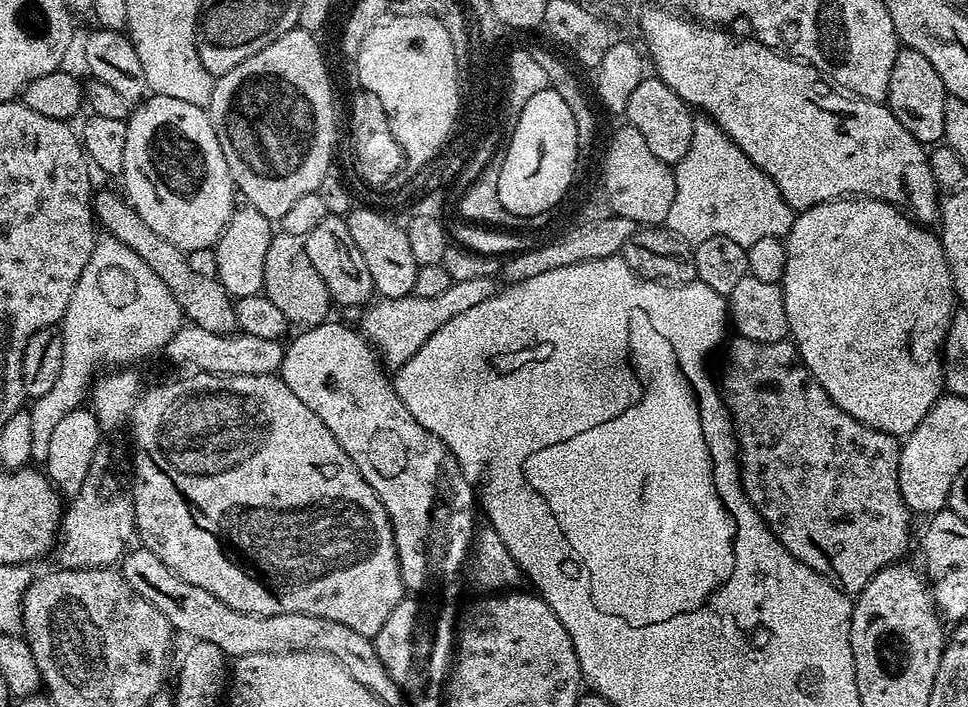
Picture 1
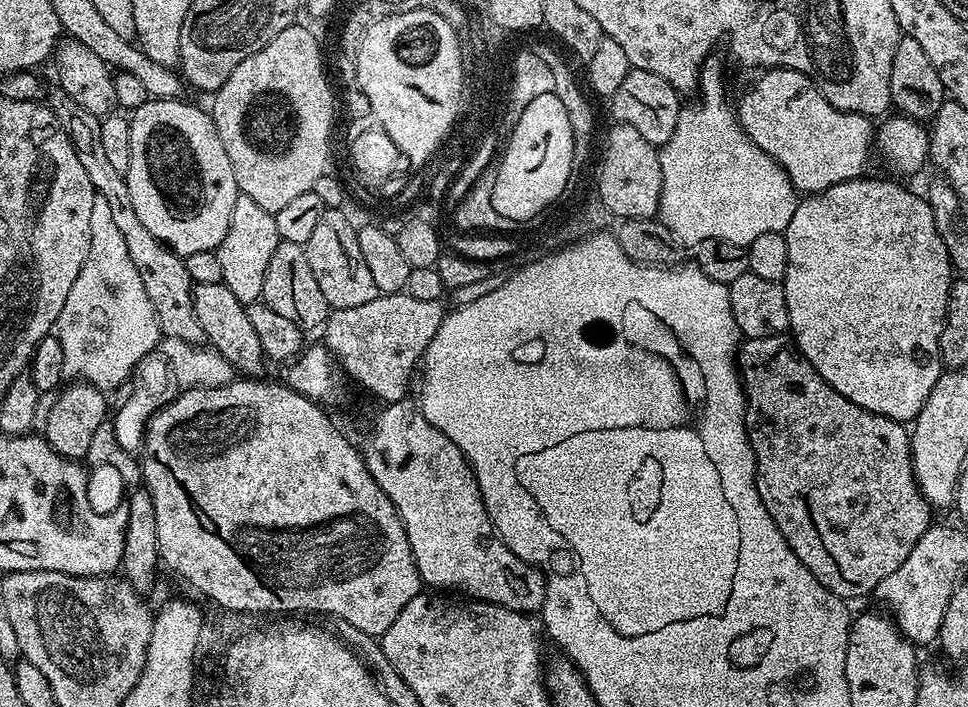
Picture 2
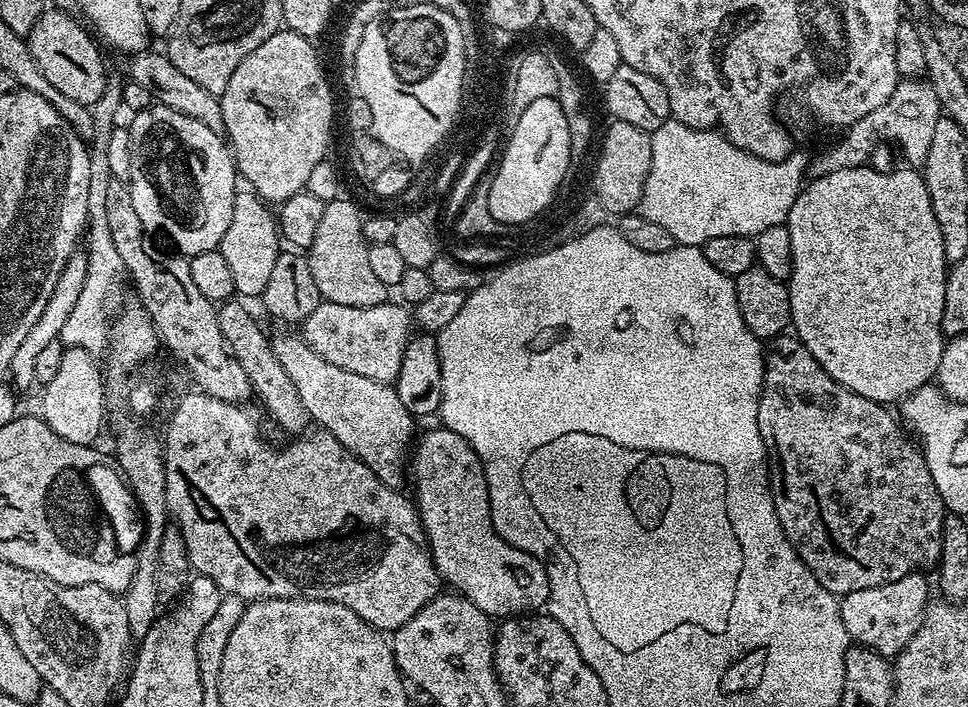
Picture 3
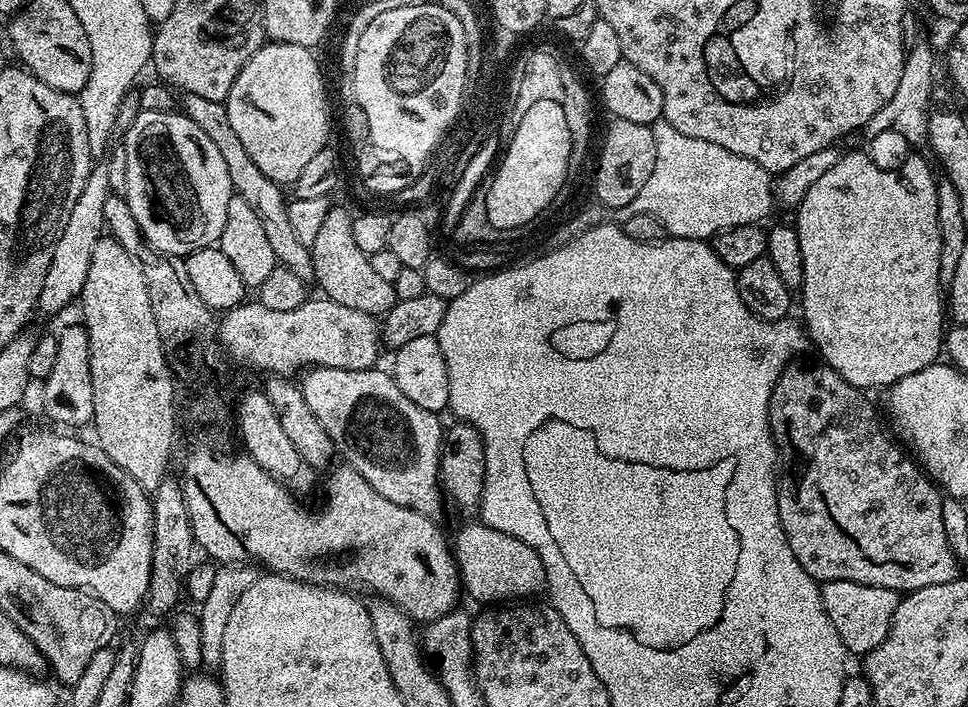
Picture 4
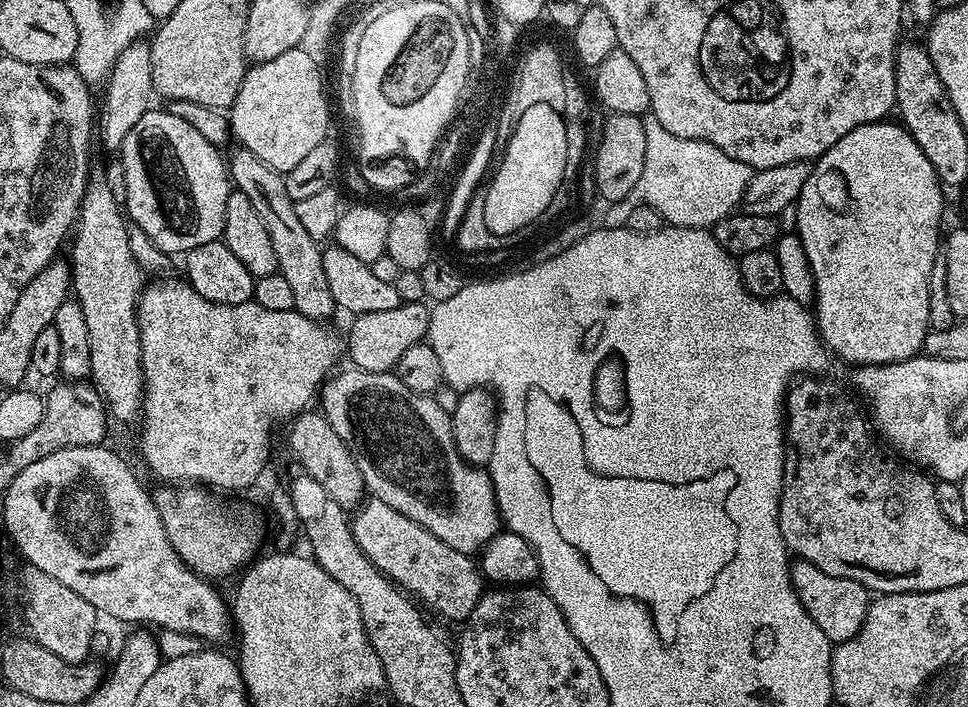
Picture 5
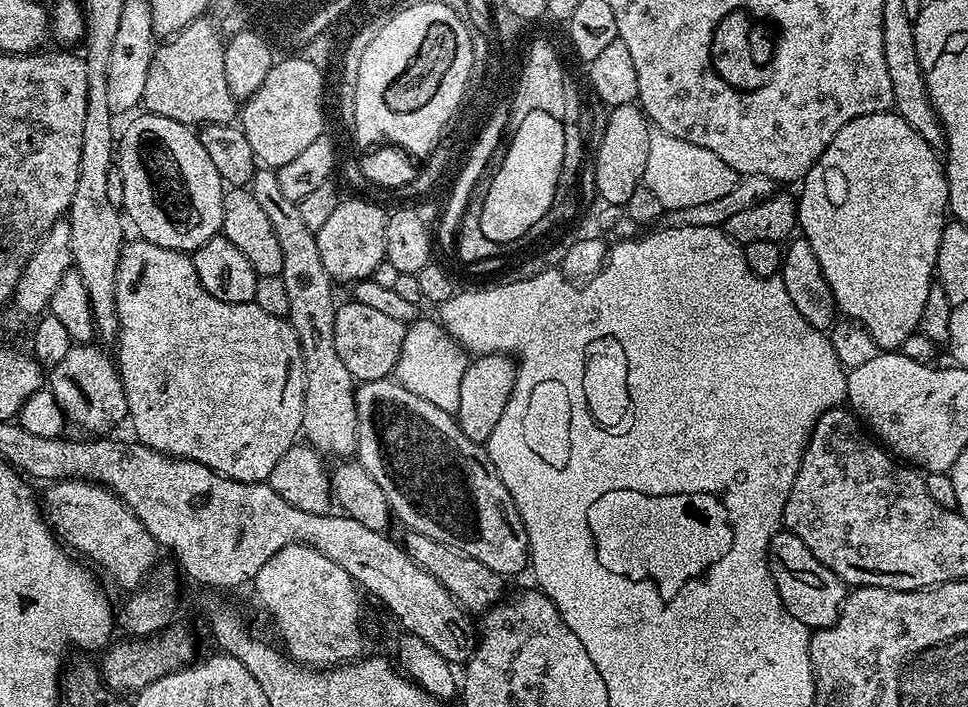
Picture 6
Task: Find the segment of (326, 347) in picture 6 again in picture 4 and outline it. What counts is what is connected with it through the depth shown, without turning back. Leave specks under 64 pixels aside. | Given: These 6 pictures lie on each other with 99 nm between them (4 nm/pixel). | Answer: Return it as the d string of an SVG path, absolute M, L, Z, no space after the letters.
M187 94L182 100L182 112L183 115L189 116L195 124L202 126L202 130L206 130L206 138L210 138L210 142L214 142L214 146L218 146L218 154L222 154L222 159L226 161L226 171L230 173L233 193L246 198L246 202L250 202L250 206L254 206L254 214L258 214L258 218L262 221L262 227L266 230L266 238L269 240L271 248L274 249L277 261L283 267L294 270L294 274L298 274L298 278L302 278L305 282L311 281L314 277L312 253L309 245L298 242L294 229L290 227L289 197L284 196L285 189L270 178L266 178L266 174L262 174L262 170L258 170L258 166L254 166L250 154L246 154L242 141L238 139L238 133L235 132L234 126L230 126L227 103L202 98L199 94Z

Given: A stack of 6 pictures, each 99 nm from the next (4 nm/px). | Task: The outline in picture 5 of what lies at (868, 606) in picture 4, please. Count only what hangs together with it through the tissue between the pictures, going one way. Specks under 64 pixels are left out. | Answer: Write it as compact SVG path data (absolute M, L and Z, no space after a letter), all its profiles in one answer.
M799 558L791 561L788 573L792 579L792 589L798 594L802 606L808 611L810 618L818 622L822 634L826 634L826 638L831 640L833 645L854 638L858 630L862 630L862 622L866 622L870 603L867 588L863 588L850 578L838 578L834 574L826 574L826 570L818 570L818 566Z

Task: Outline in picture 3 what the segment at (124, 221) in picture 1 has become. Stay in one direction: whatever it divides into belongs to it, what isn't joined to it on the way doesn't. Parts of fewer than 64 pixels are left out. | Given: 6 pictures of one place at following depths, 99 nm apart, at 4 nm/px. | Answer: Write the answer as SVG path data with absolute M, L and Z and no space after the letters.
M224 302L219 305L222 338L228 343L232 356L238 358L246 378L250 378L255 399L260 399L261 406L280 423L281 430L292 432L288 434L303 433L310 424L308 411L306 406L302 406L302 398L298 398L298 390L294 390L294 382L290 382L282 362L278 362L274 355L269 333L264 333L259 322L242 305L236 303Z

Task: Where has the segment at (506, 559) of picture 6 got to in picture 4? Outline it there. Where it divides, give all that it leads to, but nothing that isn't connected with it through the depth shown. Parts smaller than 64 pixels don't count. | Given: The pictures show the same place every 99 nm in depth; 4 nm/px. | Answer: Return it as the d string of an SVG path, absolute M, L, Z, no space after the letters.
M377 366L367 368L366 370L338 370L337 368L314 368L311 367L303 373L304 381L299 381L298 386L302 390L302 394L306 398L306 406L310 406L310 410L314 410L314 418L318 418L318 422L322 422L322 430L326 430L326 434L330 434L332 443L336 446L336 451L342 457L345 456L347 463L358 470L358 474L362 474L362 478L366 478L366 482L370 482L370 486L374 486L374 490L378 490L378 494L382 494L382 498L390 498L390 502L396 503L398 506L406 506L410 510L418 510L418 514L426 514L427 516L439 517L440 500L442 501L442 488L438 483L438 473L440 470L440 453L444 443L445 425L440 425L441 417L437 413L431 412L418 406L412 402L410 398L406 398L402 394L402 390L398 388L397 382L392 377L391 371L382 370L383 367Z

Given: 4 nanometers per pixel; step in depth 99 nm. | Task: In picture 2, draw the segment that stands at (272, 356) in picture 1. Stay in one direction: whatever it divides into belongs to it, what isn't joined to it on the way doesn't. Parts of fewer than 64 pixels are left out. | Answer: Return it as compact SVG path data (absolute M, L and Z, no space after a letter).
M178 338L158 344L135 366L128 384L130 390L123 404L113 413L116 439L120 447L132 455L141 453L148 423L157 412L191 388L217 388L231 384L233 379L232 364L211 346L190 344Z

